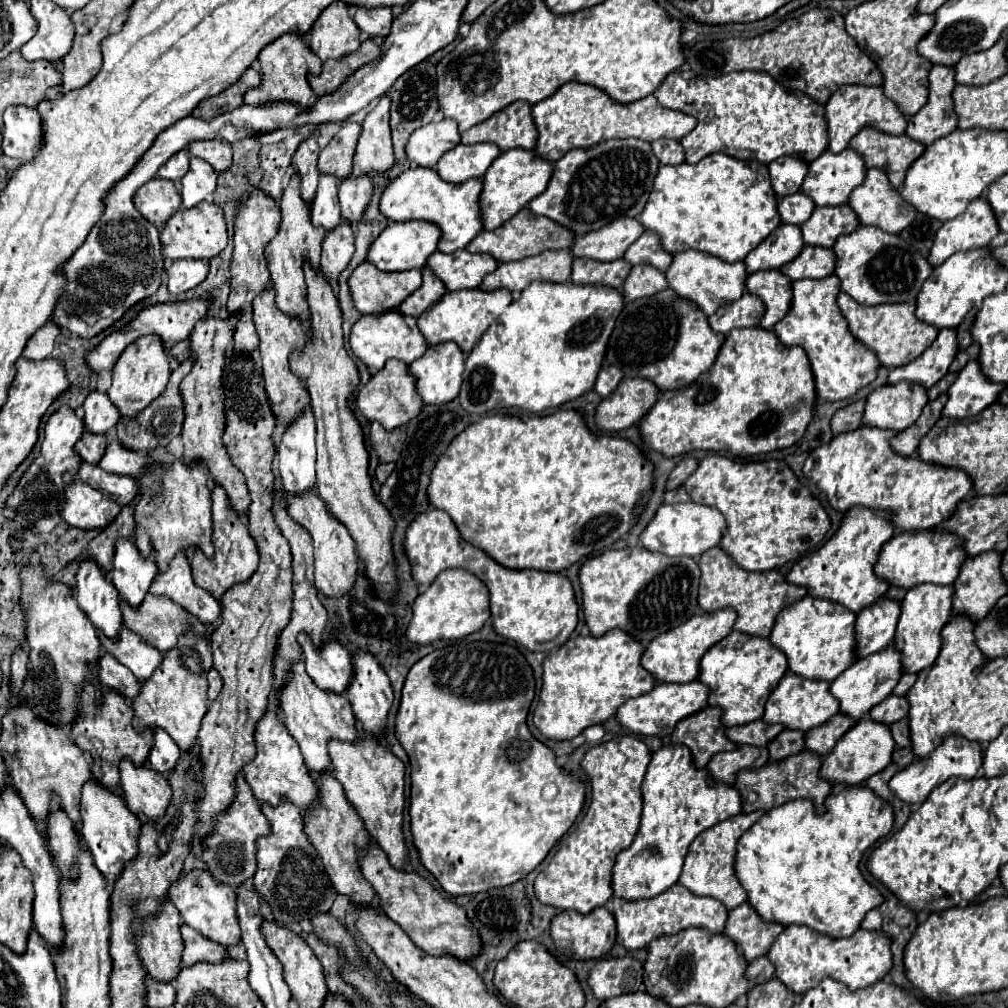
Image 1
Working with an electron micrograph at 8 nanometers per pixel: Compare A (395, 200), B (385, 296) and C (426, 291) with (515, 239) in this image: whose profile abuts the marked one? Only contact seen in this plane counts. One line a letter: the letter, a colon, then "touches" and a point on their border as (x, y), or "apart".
A: touches (473, 239)
B: apart
C: apart

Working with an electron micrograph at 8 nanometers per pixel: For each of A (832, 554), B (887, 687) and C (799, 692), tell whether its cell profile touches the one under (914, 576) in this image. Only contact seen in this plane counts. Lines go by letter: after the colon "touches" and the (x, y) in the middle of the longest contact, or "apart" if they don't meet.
A: touches (877, 561)
B: apart
C: apart

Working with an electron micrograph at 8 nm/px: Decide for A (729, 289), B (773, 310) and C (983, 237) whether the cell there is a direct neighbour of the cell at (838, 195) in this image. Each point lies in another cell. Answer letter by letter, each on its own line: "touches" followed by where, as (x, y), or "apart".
A: apart
B: apart
C: apart

